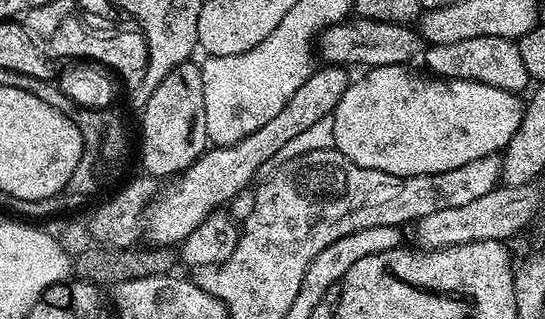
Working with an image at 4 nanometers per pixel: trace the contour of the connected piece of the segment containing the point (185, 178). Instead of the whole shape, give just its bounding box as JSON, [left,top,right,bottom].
[142,64,349,247]

